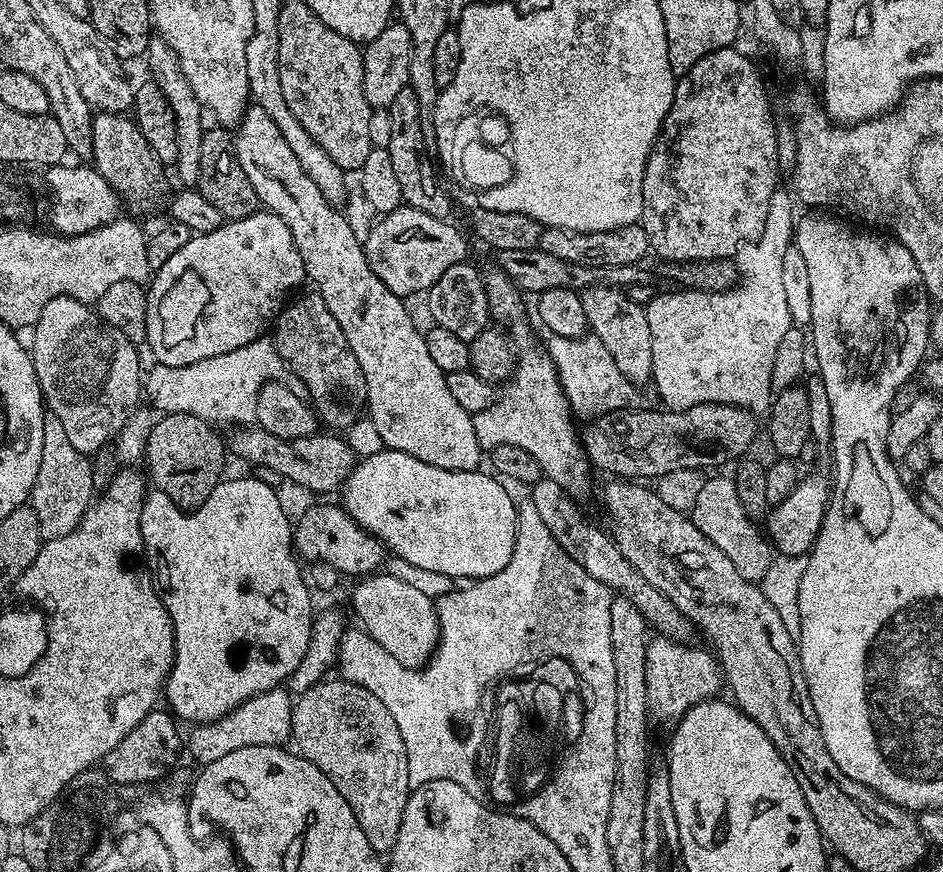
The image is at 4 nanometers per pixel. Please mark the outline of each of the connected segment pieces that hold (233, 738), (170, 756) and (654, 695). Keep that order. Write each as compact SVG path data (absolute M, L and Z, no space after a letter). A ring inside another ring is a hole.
M283 687L271 688L230 710L221 720L210 720L207 724L195 725L186 736L186 752L203 766L218 762L225 754L233 750L242 750L242 746L280 746L292 735L293 697Z
M153 710L102 757L102 771L113 785L115 784L152 784L176 768L182 756L182 732L176 729L177 721L167 711ZM176 723L176 724L175 724ZM104 764L104 765L103 765Z
M656 634L648 641L646 650L646 694L648 714L653 721L675 722L690 711L698 702L711 700L722 688L722 669L715 657L702 648L679 640L668 640Z

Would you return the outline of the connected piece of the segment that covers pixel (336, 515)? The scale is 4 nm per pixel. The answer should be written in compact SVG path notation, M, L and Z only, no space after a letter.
M336 502L312 504L301 514L300 521L295 521L292 530L292 547L301 561L326 562L334 566L334 570L351 578L379 573L386 559L386 549L380 540L358 526L348 511Z

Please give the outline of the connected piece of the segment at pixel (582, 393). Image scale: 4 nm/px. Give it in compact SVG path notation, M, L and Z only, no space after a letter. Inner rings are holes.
M585 334L576 338L562 338L549 335L547 337L546 351L548 357L556 367L556 373L560 379L560 385L568 399L573 413L577 417L595 418L604 416L607 412L618 412L616 404L623 404L626 410L631 409L636 400L637 385L614 366L614 358L610 358L610 350L602 346L597 336Z

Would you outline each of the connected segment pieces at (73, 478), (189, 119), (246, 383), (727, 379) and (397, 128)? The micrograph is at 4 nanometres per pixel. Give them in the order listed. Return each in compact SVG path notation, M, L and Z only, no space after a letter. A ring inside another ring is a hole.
M51 414L44 417L42 434L42 462L38 462L38 478L34 478L30 507L38 514L38 530L41 541L62 538L70 534L83 520L89 504L94 499L92 490L92 461L74 446L62 430L58 418Z
M152 38L148 42L146 61L148 60L148 72L151 83L158 86L160 93L164 95L164 101L168 103L168 109L172 112L172 129L176 131L177 156L174 169L183 187L195 187L200 181L201 170L201 136L206 131L206 112L195 98L194 92L186 80L186 76L180 72L179 62L170 46L161 38Z
M261 338L250 342L246 346L238 346L238 350L230 350L226 354L218 354L214 358L202 358L202 362L194 362L190 366L166 366L165 364L153 363L152 369L147 369L146 375L142 380L142 392L154 407L157 408L157 413L167 414L169 412L185 412L186 414L194 414L198 418L202 418L208 424L213 426L221 426L220 424L228 424L227 426L248 426L255 421L255 406L256 399L258 398L259 390L261 390L265 383L271 381L273 378L280 378L285 375L286 369L284 367L284 359L278 354L275 343L271 339Z
M777 190L770 198L762 234L734 257L738 273L735 288L724 292L672 290L676 292L653 295L644 305L654 350L651 383L656 384L665 409L695 404L729 404L753 414L771 409L774 352L788 328L793 327L782 287L782 258L794 240L792 204L791 191Z
M409 86L398 90L394 102L388 107L390 116L390 142L387 150L390 162L394 162L394 174L398 177L400 199L405 205L416 207L425 214L447 221L452 212L452 200L444 193L440 180L436 177L437 165L433 157L424 153L424 132L420 129L420 115L422 109L414 90ZM432 160L433 164L432 165ZM436 167L436 168L435 168Z

